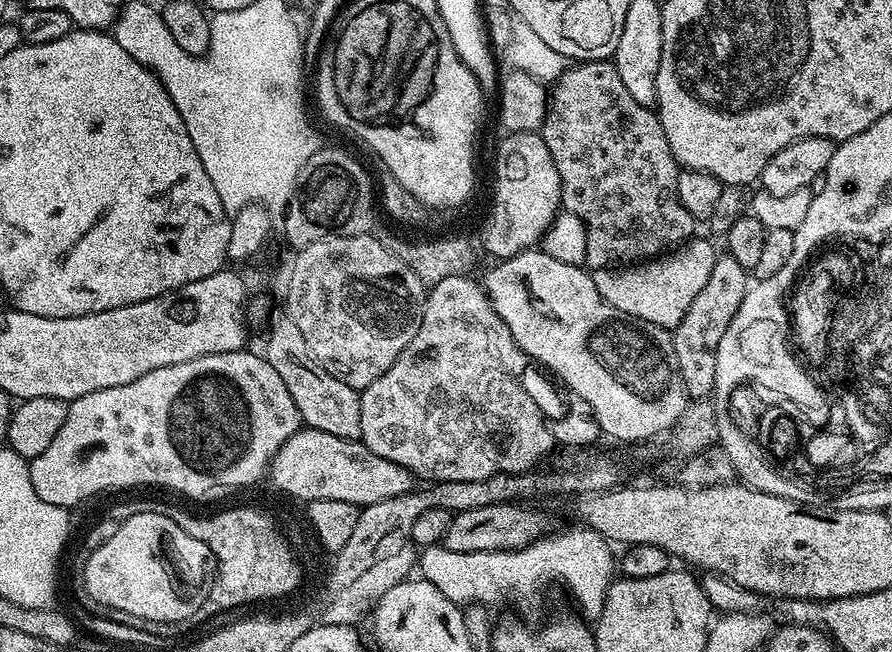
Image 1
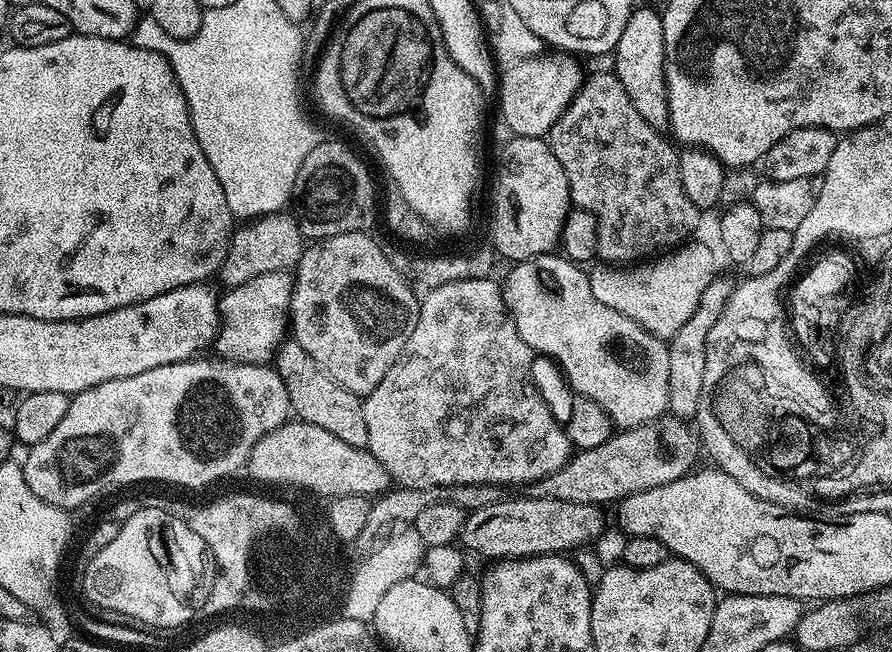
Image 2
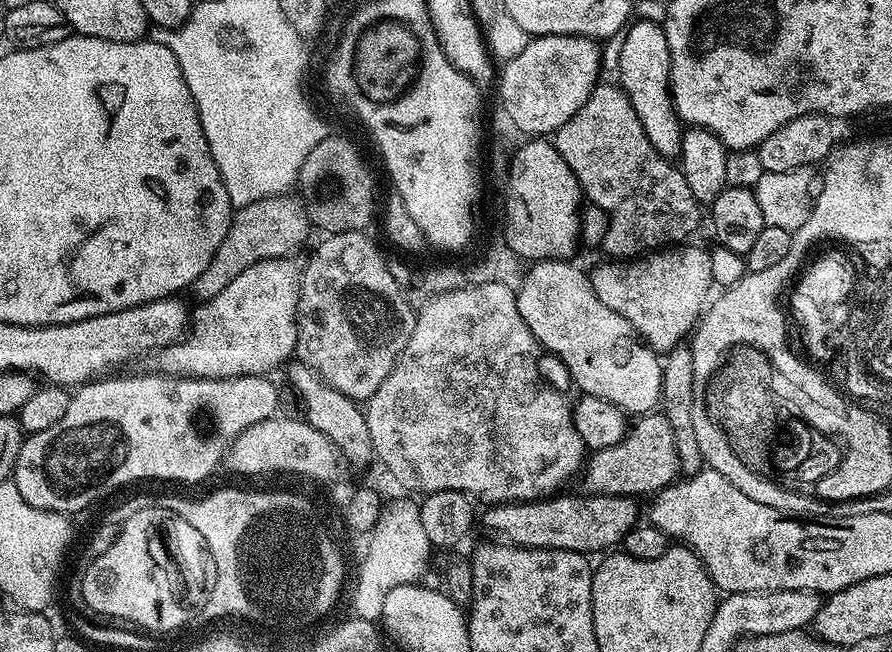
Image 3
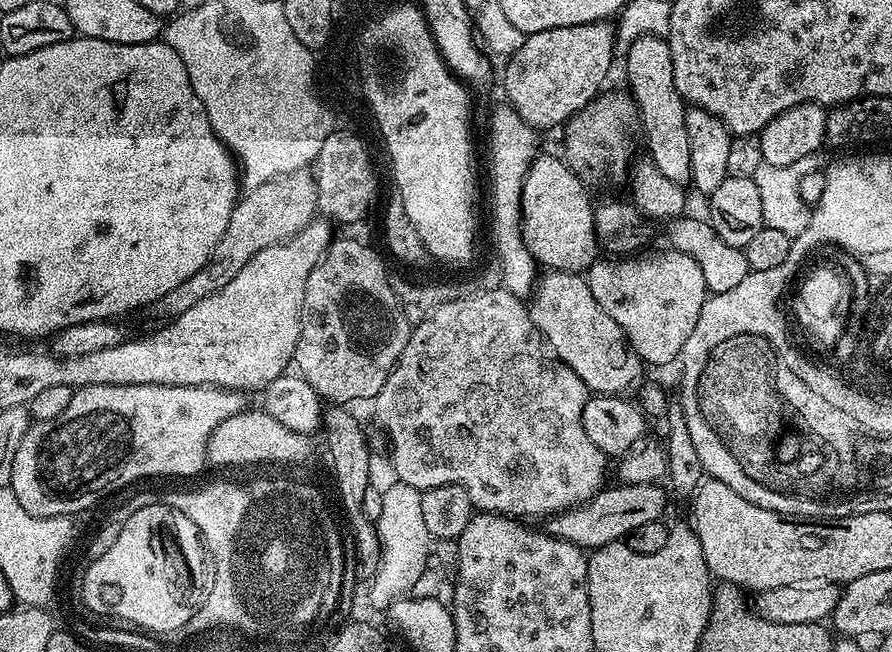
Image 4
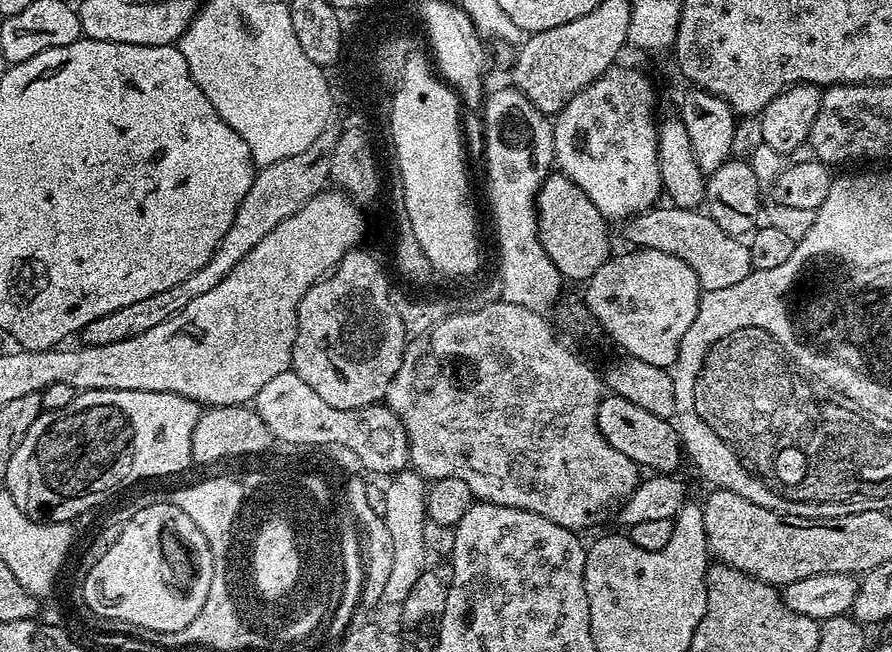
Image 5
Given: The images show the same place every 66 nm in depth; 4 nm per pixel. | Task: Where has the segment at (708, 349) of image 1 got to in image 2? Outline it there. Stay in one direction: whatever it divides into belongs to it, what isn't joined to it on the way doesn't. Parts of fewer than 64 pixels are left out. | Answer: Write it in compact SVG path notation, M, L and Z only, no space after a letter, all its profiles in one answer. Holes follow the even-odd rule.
M718 274L710 282L710 286L706 286L706 291L702 293L702 298L698 302L698 310L694 310L694 314L690 314L690 318L682 325L682 330L678 330L678 334L674 334L667 341L668 353L670 354L670 394L668 395L668 407L676 416L681 418L691 417L698 409L702 407L702 390L704 389L704 375L706 374L706 350L704 347L708 345L710 338L710 330L714 330L714 322L718 322L718 318L724 315L724 307L728 305L734 291L734 280L724 274Z

